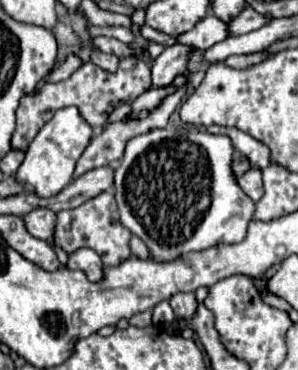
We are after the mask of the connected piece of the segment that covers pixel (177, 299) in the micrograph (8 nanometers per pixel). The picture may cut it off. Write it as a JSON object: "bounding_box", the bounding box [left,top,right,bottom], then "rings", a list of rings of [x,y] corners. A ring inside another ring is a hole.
{"bounding_box":[169,292,197,318],"rings":[[[177,292],[169,298],[169,302],[171,302],[171,308],[177,318],[189,318],[197,306],[193,292]]]}

